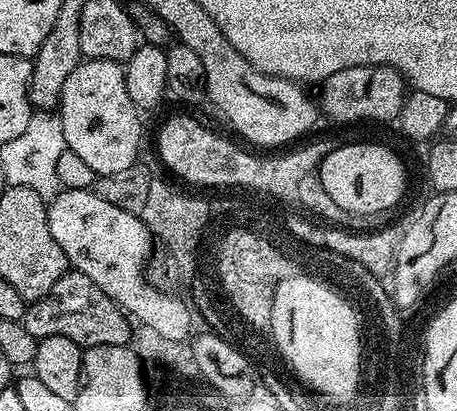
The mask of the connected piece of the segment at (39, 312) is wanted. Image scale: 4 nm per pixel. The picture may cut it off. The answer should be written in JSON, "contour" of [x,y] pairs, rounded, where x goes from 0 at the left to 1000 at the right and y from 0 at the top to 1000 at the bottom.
{"contour":[[[158,655],[144,657],[142,669],[112,693],[112,713],[57,745],[50,783],[59,810],[74,815],[83,830],[103,820],[155,820],[155,830],[182,849],[271,844],[284,832],[293,796],[284,769],[258,747],[249,727],[234,723],[234,713],[225,713],[199,674]]]}

